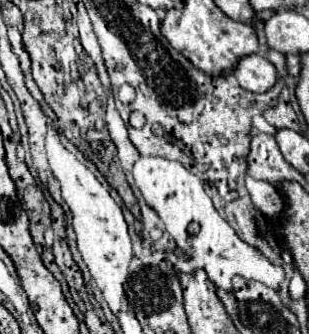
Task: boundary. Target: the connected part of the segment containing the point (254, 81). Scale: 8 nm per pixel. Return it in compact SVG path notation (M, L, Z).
M261 55L241 57L233 75L241 87L253 93L265 93L277 83L277 69Z

